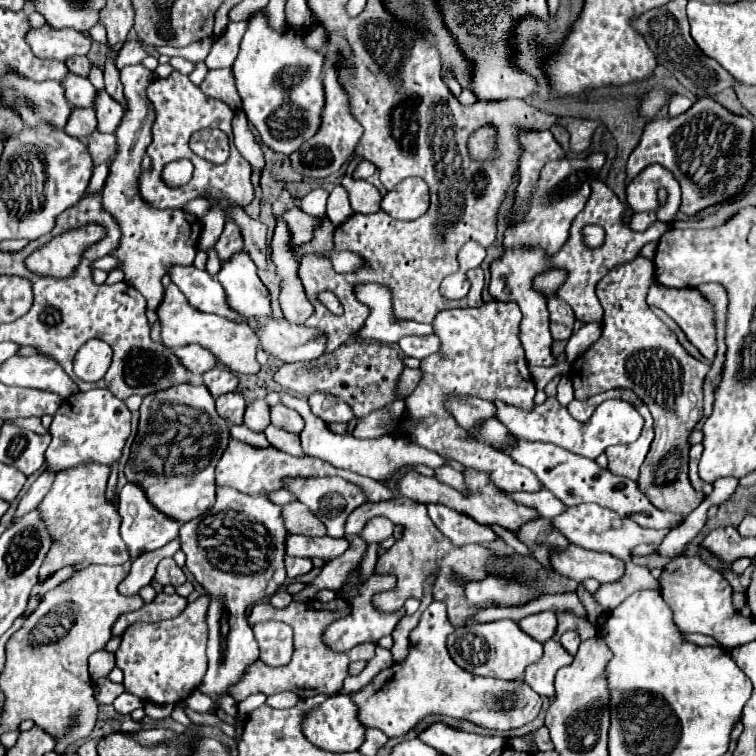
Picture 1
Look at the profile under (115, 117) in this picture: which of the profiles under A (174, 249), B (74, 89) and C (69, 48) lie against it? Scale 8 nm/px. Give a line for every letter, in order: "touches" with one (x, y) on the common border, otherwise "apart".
A: touches (121, 121)
B: touches (94, 98)
C: apart

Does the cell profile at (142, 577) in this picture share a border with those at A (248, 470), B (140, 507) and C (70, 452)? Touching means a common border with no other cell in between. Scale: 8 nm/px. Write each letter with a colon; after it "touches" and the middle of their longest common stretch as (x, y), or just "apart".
A: apart
B: touches (154, 549)
C: apart

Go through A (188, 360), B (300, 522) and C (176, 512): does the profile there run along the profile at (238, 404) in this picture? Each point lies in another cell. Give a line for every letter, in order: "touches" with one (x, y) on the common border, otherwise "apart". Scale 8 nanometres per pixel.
A: apart
B: apart
C: touches (219, 414)

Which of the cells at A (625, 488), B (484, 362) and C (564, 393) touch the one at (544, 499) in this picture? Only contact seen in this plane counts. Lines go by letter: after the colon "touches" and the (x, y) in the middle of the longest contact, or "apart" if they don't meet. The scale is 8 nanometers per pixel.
A: touches (555, 496)
B: touches (523, 490)
C: apart

